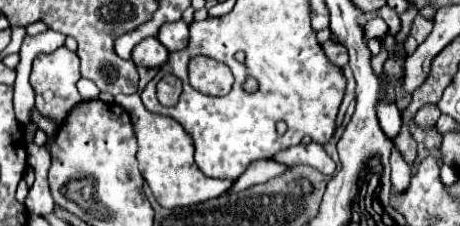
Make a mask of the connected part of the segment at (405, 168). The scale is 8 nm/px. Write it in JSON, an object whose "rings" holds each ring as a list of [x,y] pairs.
{"rings":[[[395,147],[391,149],[389,163],[391,163],[391,182],[394,186],[395,193],[402,193],[409,185],[413,169],[411,169],[409,163],[405,163],[403,155]]]}

